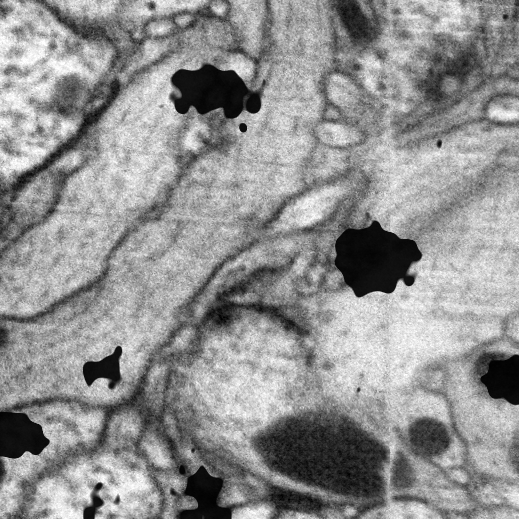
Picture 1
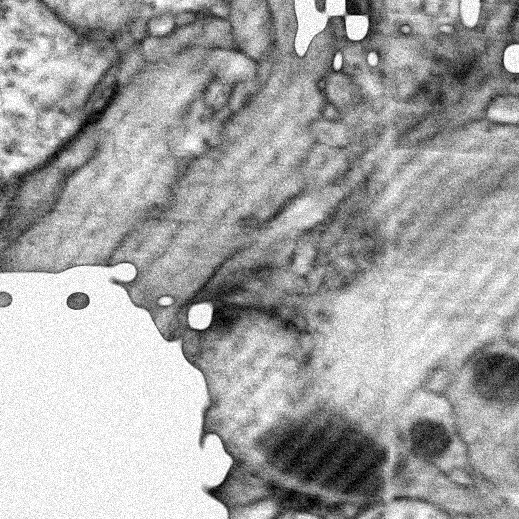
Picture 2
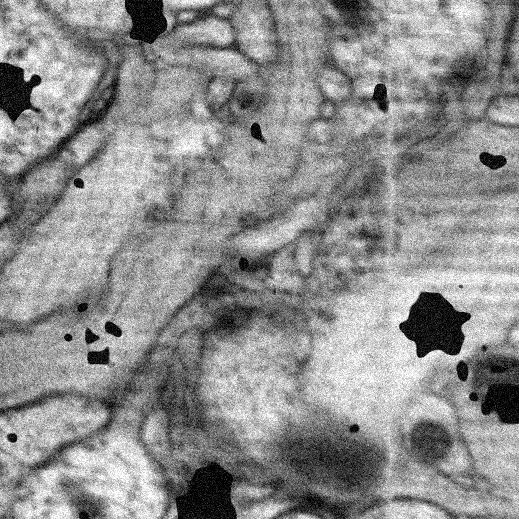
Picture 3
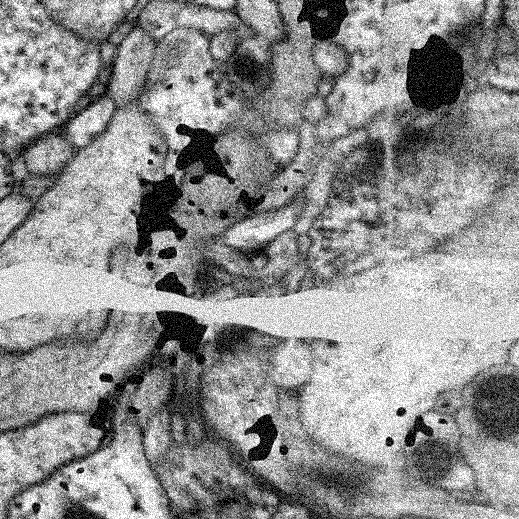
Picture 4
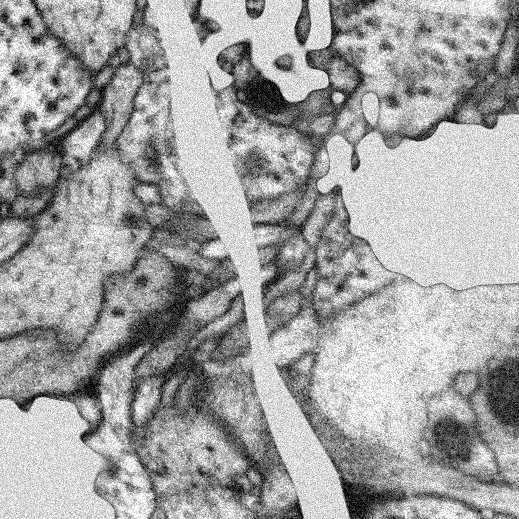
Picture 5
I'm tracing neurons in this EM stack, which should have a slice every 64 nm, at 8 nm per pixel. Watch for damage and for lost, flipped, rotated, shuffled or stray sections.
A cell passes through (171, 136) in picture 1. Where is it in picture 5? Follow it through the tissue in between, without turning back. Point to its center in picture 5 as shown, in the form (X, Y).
(96, 222)

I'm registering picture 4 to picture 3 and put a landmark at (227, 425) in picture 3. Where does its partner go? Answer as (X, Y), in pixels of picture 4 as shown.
(228, 445)

